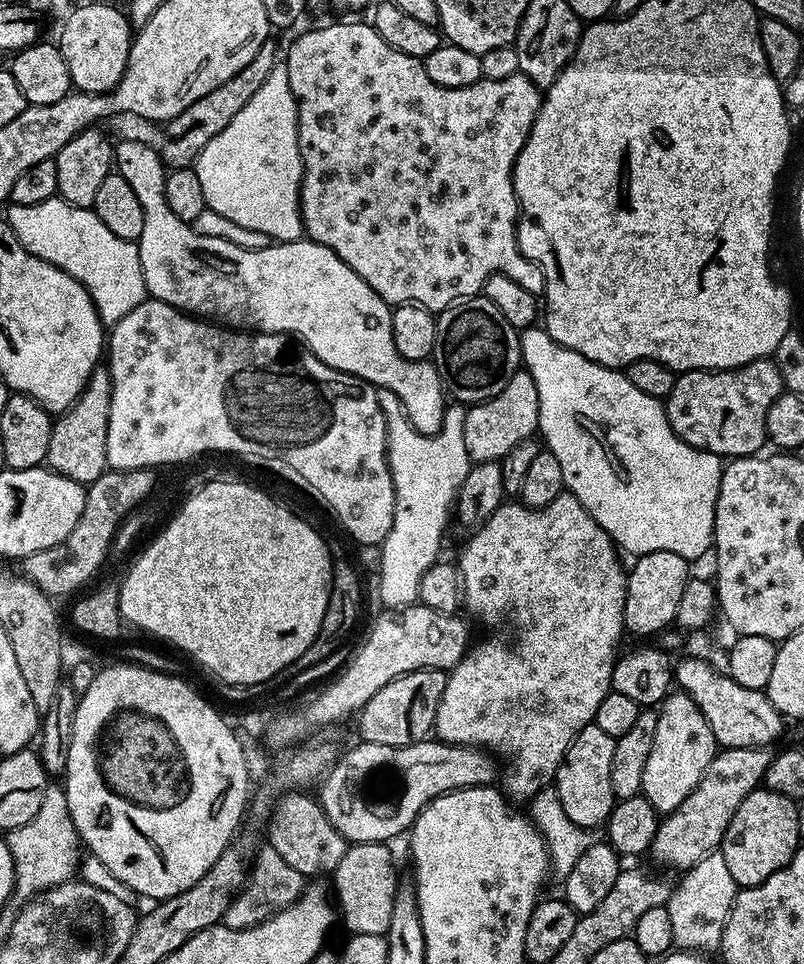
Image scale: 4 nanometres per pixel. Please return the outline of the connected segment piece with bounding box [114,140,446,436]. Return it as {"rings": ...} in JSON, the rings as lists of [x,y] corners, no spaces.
{"rings":[[[124,140],[115,145],[114,168],[119,176],[126,178],[130,190],[134,190],[134,198],[138,198],[142,206],[144,221],[138,247],[144,290],[151,299],[166,302],[193,318],[203,318],[233,330],[247,330],[253,334],[283,332],[326,362],[326,366],[350,374],[357,380],[365,380],[377,389],[388,388],[384,390],[400,399],[400,407],[414,430],[435,436],[445,427],[446,389],[435,363],[407,360],[398,354],[392,333],[392,308],[374,289],[366,286],[366,282],[362,282],[362,278],[358,278],[358,274],[354,274],[334,250],[307,238],[272,242],[262,250],[246,250],[234,246],[234,242],[226,242],[226,238],[210,238],[196,231],[193,225],[182,222],[182,218],[177,218],[174,210],[166,206],[166,165],[153,145],[151,148],[140,140]]]}

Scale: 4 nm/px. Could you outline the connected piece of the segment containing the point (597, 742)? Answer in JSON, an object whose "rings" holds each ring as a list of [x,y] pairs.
{"rings":[[[591,723],[574,738],[574,742],[566,750],[564,760],[558,766],[554,781],[556,797],[562,802],[562,810],[566,810],[566,818],[578,826],[589,830],[603,825],[612,813],[618,801],[612,785],[612,767],[614,766],[614,750],[617,737],[606,734]]]}

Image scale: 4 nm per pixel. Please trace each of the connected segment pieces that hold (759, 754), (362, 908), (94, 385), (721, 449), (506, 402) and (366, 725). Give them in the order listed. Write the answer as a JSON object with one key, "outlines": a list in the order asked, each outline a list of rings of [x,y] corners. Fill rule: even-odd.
{"outlines":[[[[768,746],[759,748],[720,748],[716,753],[716,757],[710,762],[708,771],[700,779],[698,786],[694,786],[694,790],[690,790],[690,794],[682,802],[682,806],[678,806],[673,812],[667,813],[657,823],[650,856],[653,856],[664,868],[687,870],[698,862],[702,862],[702,858],[706,858],[706,854],[717,851],[720,843],[724,840],[726,830],[730,826],[730,818],[734,818],[734,810],[738,810],[738,806],[742,806],[742,802],[752,791],[763,785],[764,775],[770,766],[773,755],[773,749]]],[[[360,843],[349,845],[342,861],[332,873],[336,904],[343,924],[348,932],[356,935],[378,934],[387,935],[393,902],[398,891],[394,858],[387,843]]],[[[100,366],[84,381],[84,388],[75,403],[55,417],[50,438],[47,467],[59,476],[69,476],[85,486],[93,484],[108,468],[106,434],[110,426],[110,398],[112,377],[107,367]]],[[[772,358],[755,360],[740,368],[682,372],[677,375],[670,394],[663,401],[664,413],[668,415],[674,434],[678,434],[682,442],[698,450],[712,452],[721,458],[754,456],[763,453],[769,443],[766,434],[766,410],[770,410],[770,402],[774,402],[774,398],[778,398],[783,391],[784,379],[780,377],[780,368]]],[[[521,370],[512,375],[510,382],[496,396],[491,396],[478,404],[473,404],[467,409],[468,413],[464,416],[464,432],[462,439],[466,442],[469,461],[481,464],[491,460],[500,462],[504,457],[514,450],[523,440],[533,439],[534,433],[540,427],[540,411],[538,410],[538,386],[534,384],[534,378],[527,370]]],[[[425,670],[402,674],[398,678],[386,682],[386,686],[382,686],[382,690],[378,690],[378,694],[374,694],[374,698],[367,700],[358,713],[358,719],[360,719],[359,739],[365,744],[394,746],[395,748],[413,743],[412,711],[415,710],[419,700],[424,700],[424,720],[428,726],[435,725],[436,704],[440,701],[440,695],[444,693],[445,679],[443,671]]]]}

